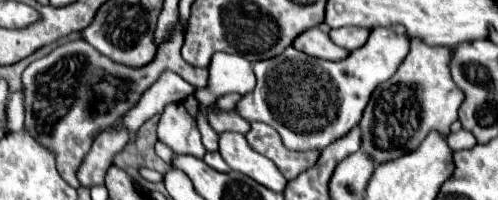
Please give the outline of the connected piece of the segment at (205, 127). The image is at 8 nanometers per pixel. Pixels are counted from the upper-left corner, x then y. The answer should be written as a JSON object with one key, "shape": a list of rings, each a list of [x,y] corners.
{"shape":[[[198,106],[198,116],[196,116],[196,122],[198,122],[198,130],[202,134],[202,144],[206,146],[208,152],[216,152],[218,150],[218,134],[210,128],[206,116],[202,114],[200,106]]]}

